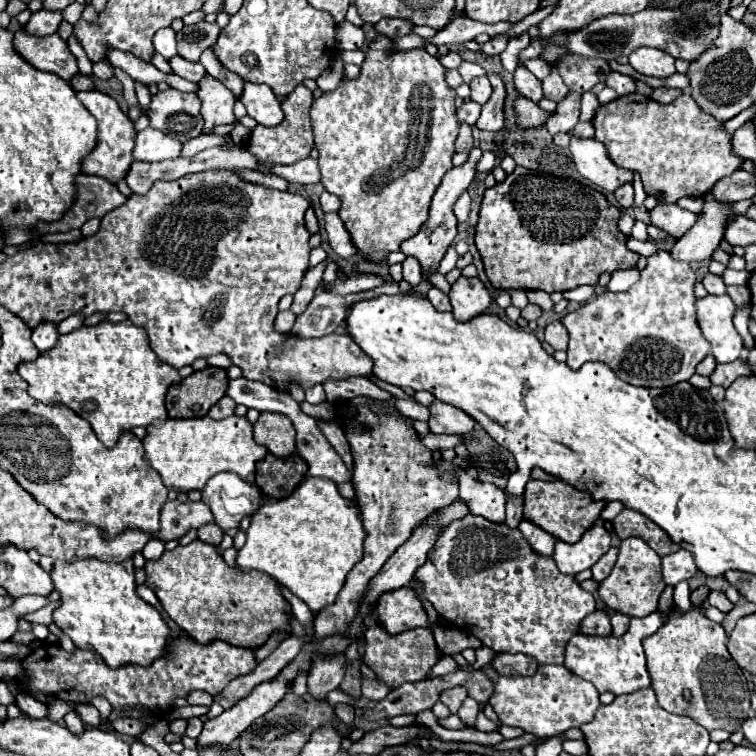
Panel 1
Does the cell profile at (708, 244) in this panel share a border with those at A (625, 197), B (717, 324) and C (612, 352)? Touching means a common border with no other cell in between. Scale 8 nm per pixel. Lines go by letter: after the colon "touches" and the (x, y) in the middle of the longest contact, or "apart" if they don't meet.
A: apart
B: apart
C: touches (678, 261)

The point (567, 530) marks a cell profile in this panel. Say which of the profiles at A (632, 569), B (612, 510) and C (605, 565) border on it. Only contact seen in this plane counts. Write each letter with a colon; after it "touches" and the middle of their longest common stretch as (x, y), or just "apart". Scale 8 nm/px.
A: apart
B: touches (601, 511)
C: apart

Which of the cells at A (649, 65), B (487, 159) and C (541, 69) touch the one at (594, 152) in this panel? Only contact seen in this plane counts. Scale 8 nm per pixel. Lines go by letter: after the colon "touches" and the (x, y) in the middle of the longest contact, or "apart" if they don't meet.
A: apart
B: apart
C: apart

